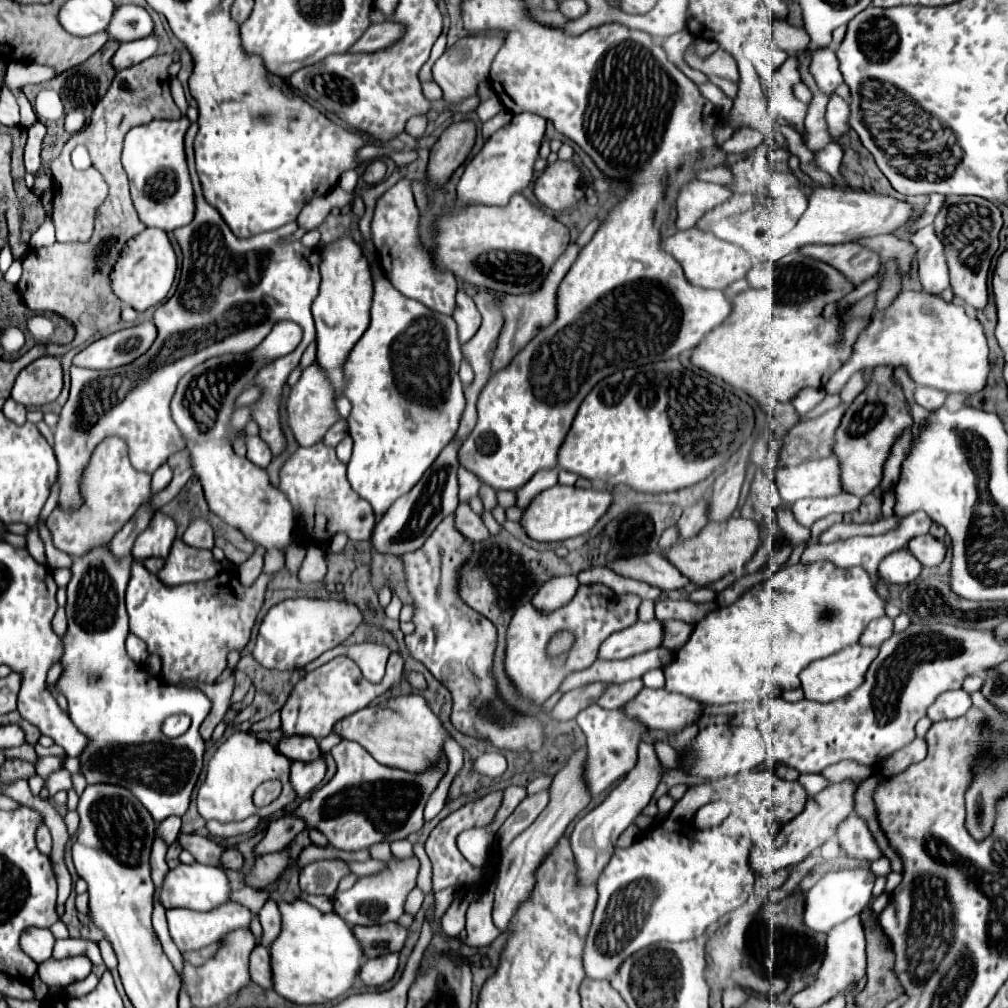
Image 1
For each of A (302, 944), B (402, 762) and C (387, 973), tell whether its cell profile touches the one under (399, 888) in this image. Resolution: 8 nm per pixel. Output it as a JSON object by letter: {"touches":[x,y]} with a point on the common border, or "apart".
{"A":{"touches":[342,918]},"B":"apart","C":"apart"}

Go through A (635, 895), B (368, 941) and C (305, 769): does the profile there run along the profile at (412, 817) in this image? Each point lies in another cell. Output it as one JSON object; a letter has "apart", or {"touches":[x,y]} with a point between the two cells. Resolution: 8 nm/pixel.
{"A":"apart","B":"apart","C":{"touches":[311,792]}}

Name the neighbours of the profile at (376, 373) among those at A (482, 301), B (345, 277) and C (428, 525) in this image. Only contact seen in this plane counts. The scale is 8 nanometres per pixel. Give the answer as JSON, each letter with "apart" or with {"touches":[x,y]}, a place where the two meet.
{"A":{"touches":[461,351]},"B":{"touches":[362,333]},"C":{"touches":[420,479]}}

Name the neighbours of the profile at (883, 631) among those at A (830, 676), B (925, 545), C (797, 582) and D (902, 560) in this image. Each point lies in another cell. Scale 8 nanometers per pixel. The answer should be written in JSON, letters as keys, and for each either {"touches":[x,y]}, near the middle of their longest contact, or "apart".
{"A":{"touches":[868,646]},"B":"apart","C":{"touches":[868,624]},"D":"apart"}

